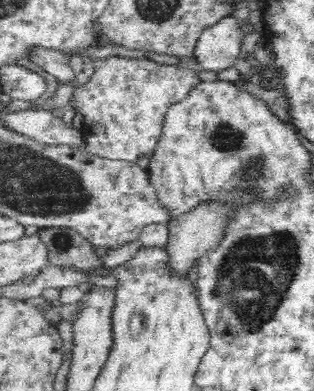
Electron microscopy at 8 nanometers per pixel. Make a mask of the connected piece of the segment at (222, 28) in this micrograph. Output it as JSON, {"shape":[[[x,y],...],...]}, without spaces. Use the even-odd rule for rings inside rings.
{"shape":[[[232,16],[225,17],[219,23],[204,29],[194,49],[194,59],[198,63],[199,69],[221,72],[223,69],[234,65],[237,59],[240,58],[241,40],[244,36],[243,31],[247,23],[243,24]]]}

